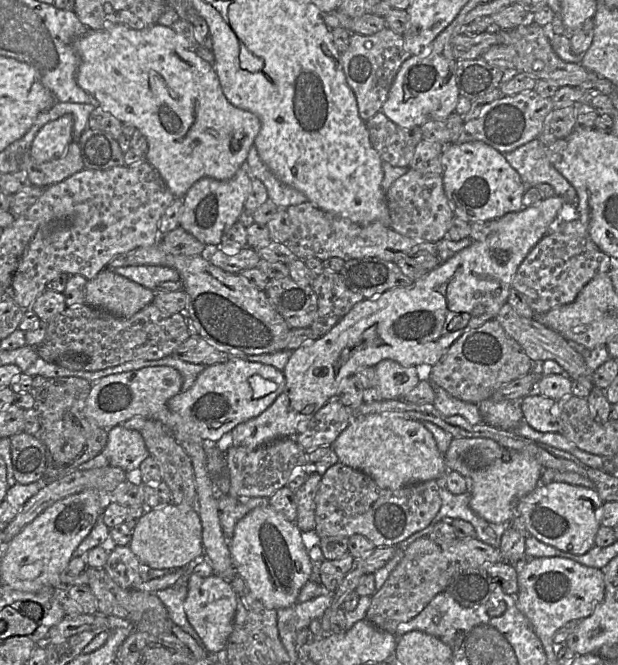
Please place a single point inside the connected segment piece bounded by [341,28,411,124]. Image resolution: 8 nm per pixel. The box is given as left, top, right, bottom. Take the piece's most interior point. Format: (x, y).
(370, 63)

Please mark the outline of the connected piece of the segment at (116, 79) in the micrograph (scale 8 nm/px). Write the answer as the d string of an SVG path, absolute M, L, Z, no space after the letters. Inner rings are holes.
M155 24L134 29L115 25L96 31L88 30L76 41L76 51L79 56L77 84L96 100L97 106L123 124L133 125L146 137L148 150L145 159L157 170L176 198L184 197L204 177L228 180L246 166L248 152L261 130L259 117L228 101L214 65L200 58L171 27Z

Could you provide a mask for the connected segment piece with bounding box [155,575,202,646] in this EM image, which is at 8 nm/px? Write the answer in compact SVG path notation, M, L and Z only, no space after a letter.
M190 575L181 576L173 586L155 592L167 609L171 621L190 634L201 646L201 641L195 629L189 623L185 610L184 601L187 595L187 582Z

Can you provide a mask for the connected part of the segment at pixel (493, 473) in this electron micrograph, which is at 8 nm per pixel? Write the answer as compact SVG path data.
M508 451L504 457L469 480L470 507L488 522L499 524L516 517L517 502L538 485L544 467L533 457L517 451Z

